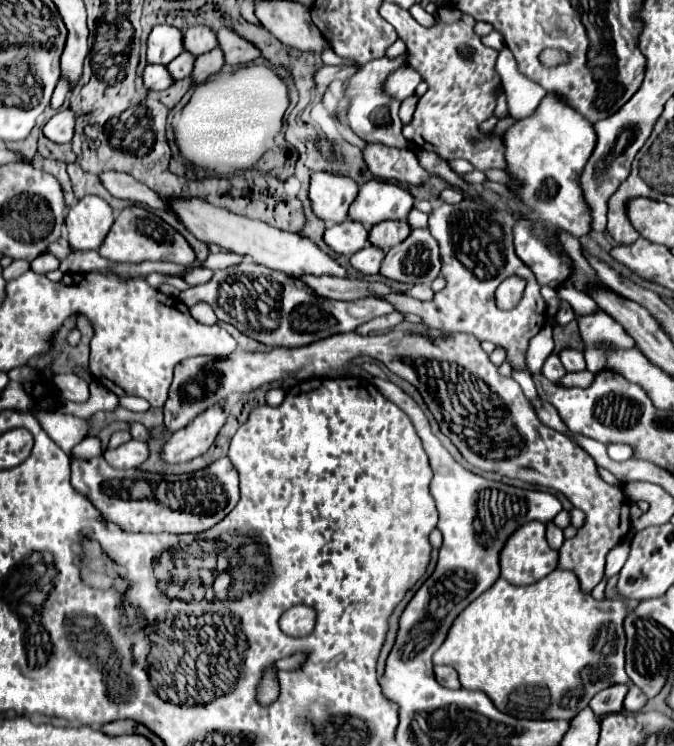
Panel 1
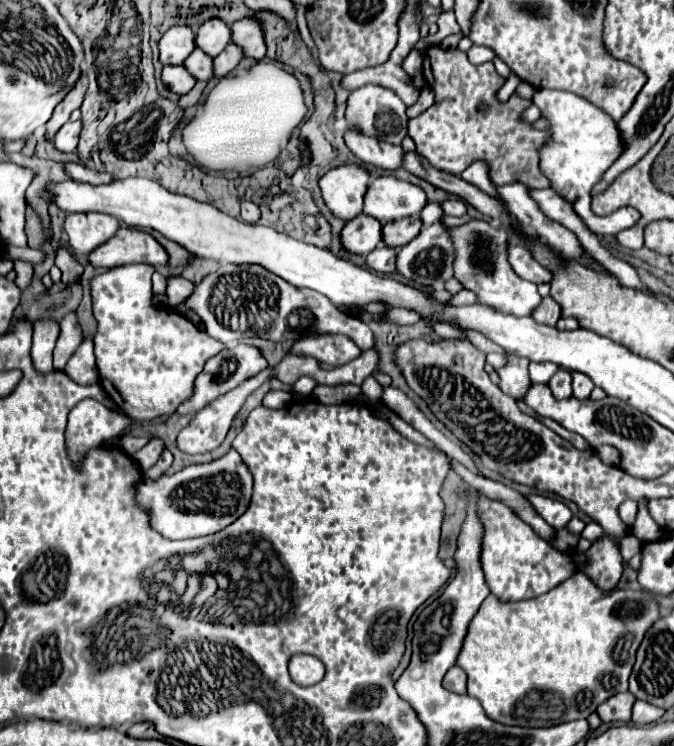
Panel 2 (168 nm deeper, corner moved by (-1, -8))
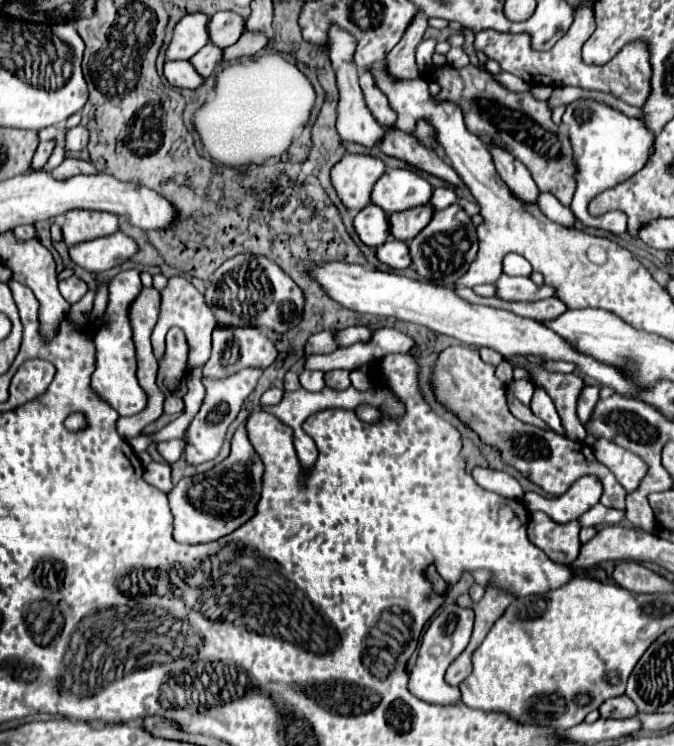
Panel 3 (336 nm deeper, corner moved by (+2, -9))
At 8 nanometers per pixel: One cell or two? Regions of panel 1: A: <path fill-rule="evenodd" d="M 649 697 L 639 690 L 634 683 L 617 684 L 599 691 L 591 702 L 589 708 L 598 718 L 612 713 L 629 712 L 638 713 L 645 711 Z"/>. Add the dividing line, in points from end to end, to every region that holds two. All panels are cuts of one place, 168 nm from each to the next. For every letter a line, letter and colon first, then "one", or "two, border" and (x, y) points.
A: two, border (628, 684), (628, 690), (623, 700), (624, 711)

